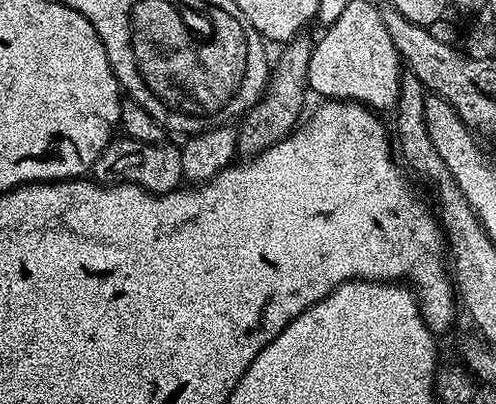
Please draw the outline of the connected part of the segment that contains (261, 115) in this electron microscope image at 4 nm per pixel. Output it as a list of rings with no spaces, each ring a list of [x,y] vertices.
[[[297,36],[283,47],[280,59],[275,59],[268,75],[268,84],[259,100],[239,119],[236,132],[236,153],[240,156],[255,156],[266,148],[288,137],[301,121],[304,110],[304,93],[309,93],[307,69],[313,50],[313,39]]]

